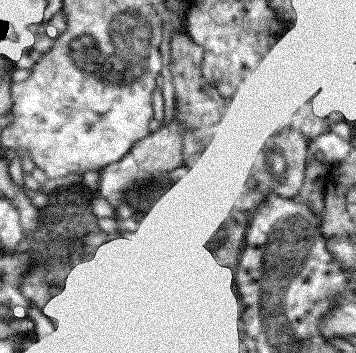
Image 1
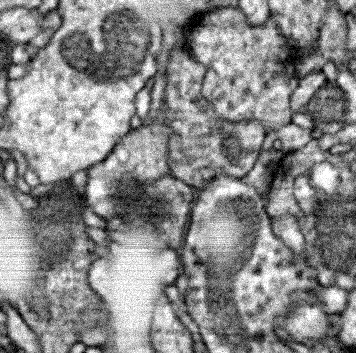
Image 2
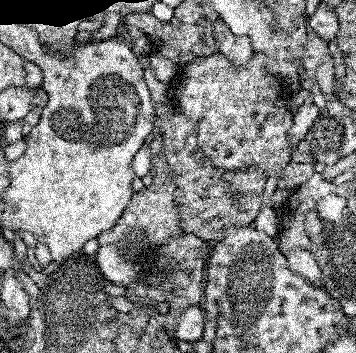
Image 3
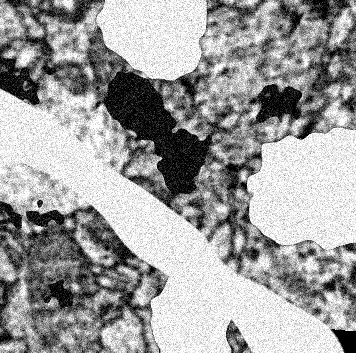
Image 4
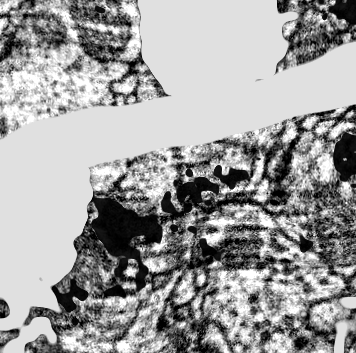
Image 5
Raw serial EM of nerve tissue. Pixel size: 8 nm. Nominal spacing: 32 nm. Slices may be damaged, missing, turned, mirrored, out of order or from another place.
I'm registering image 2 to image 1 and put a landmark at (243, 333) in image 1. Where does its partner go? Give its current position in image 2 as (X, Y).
(188, 315)

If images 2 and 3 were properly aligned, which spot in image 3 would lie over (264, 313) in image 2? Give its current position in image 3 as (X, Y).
(294, 352)

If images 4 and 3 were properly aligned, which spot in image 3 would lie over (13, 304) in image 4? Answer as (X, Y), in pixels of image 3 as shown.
(26, 336)

